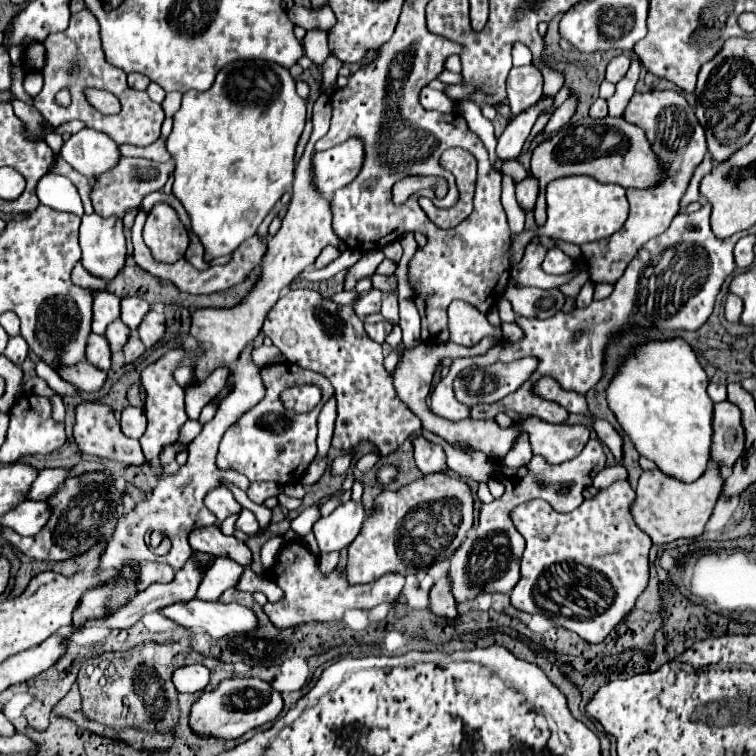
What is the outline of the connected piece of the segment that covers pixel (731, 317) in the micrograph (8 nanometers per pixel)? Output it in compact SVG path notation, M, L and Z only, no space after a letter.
M729 294L725 300L725 320L727 322L737 322L741 316L741 298Z

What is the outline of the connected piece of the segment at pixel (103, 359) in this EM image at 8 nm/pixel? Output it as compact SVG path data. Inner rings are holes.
M89 334L87 340L87 350L85 350L85 360L97 366L99 370L107 372L111 366L111 352L109 352L109 342L99 336L99 334Z

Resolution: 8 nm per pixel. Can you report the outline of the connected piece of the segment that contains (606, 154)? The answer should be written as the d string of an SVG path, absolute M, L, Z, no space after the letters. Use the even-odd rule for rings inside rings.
M583 118L571 124L565 132L541 142L533 152L533 176L539 180L540 191L535 204L534 217L538 227L546 222L545 188L551 180L575 174L587 174L599 182L613 182L623 188L653 188L665 180L665 168L653 152L645 132L639 126L625 122L623 118ZM597 148L597 150L595 150Z

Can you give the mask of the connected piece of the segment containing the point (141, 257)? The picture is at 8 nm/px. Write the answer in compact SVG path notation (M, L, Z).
M139 212L137 220L135 220L135 224L133 224L133 248L135 248L133 258L135 258L135 262L137 262L143 270L147 270L149 274L153 274L153 276L157 276L157 278L163 278L163 280L173 282L181 292L189 292L189 294L213 294L213 292L229 290L229 288L245 282L245 278L249 276L249 272L261 264L261 260L263 260L263 256L265 256L265 250L267 250L269 234L267 234L267 236L255 234L255 236L251 236L249 240L245 240L245 242L241 244L241 248L237 248L237 250L231 254L231 260L229 260L227 264L223 264L223 266L209 266L207 270L197 270L197 268L195 268L191 262L187 262L185 258L179 260L177 264L163 264L163 262L157 262L157 260L151 256L149 248L145 246L143 238L141 238L141 230L143 230L143 224L145 224L145 216L147 216L145 212Z

